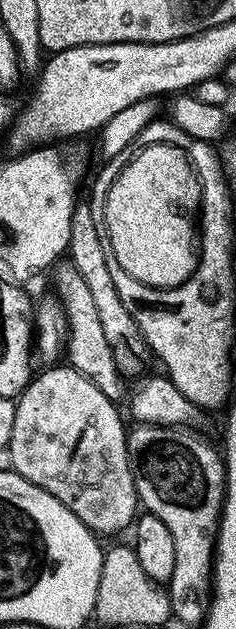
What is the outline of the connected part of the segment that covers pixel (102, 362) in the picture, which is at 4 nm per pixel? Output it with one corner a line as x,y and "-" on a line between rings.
70,260
58,261
53,272
55,272
55,288
69,322
70,332
67,340
67,356
70,367
92,380
95,386
99,387
99,390
102,390
103,394
107,395
107,398
118,402
122,401
125,386
117,370
119,360
113,356
107,339
105,339
101,321
99,321
99,314
89,287

